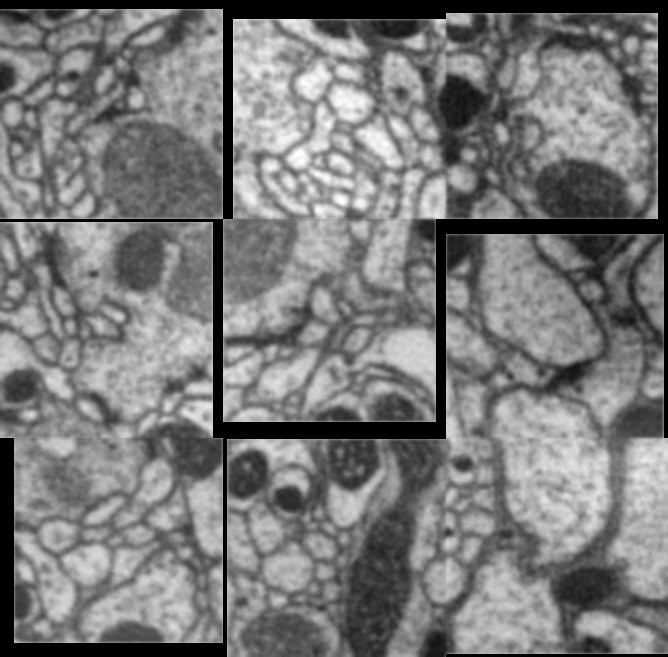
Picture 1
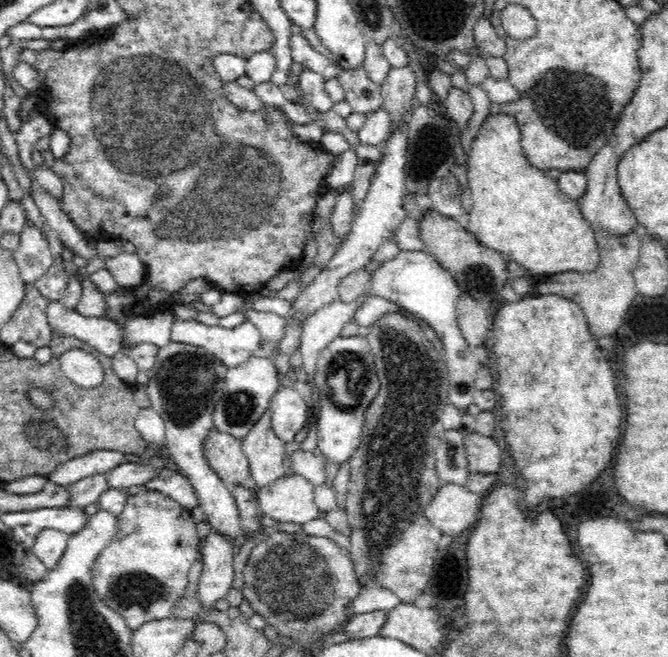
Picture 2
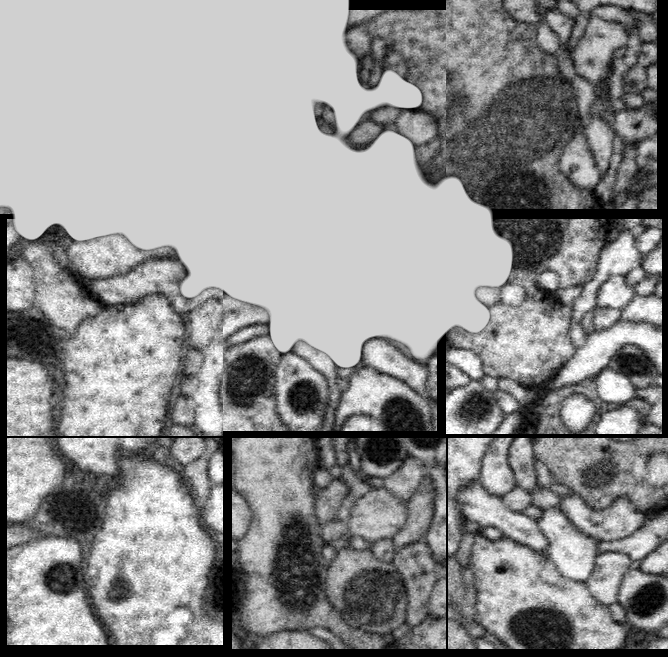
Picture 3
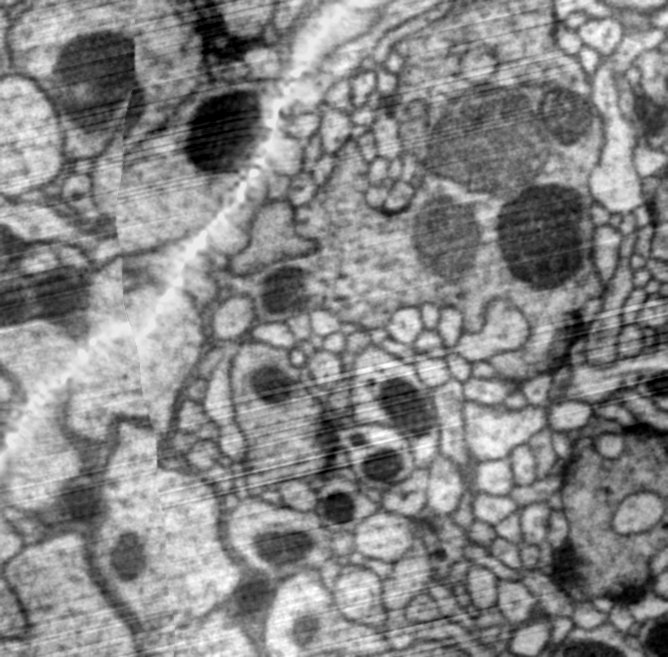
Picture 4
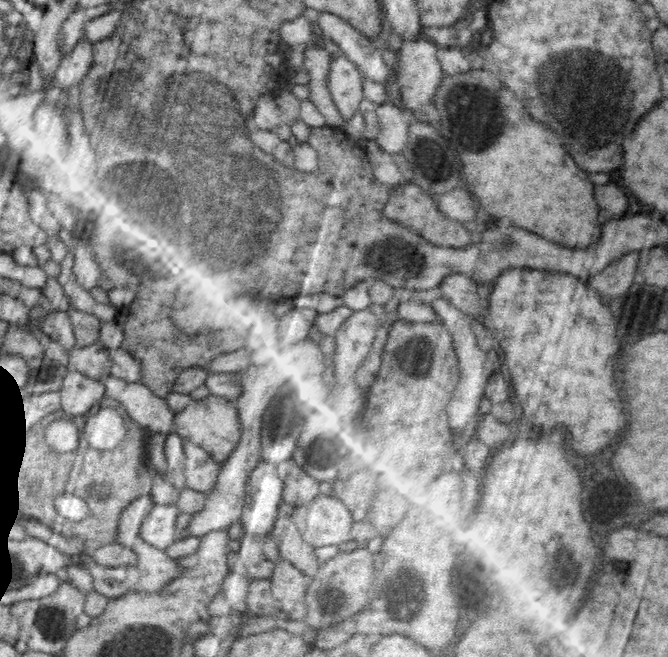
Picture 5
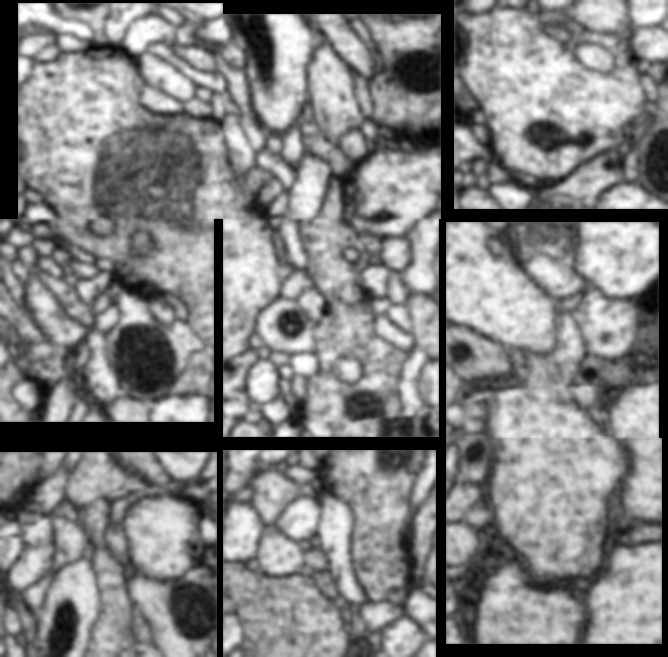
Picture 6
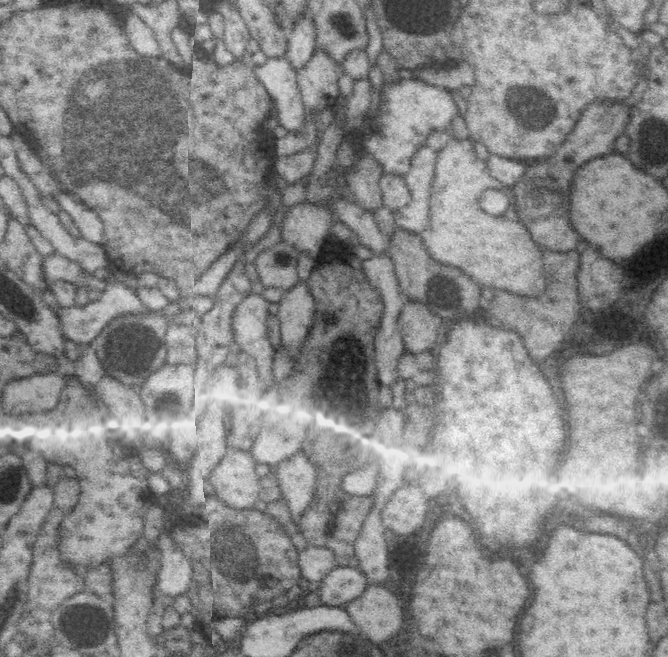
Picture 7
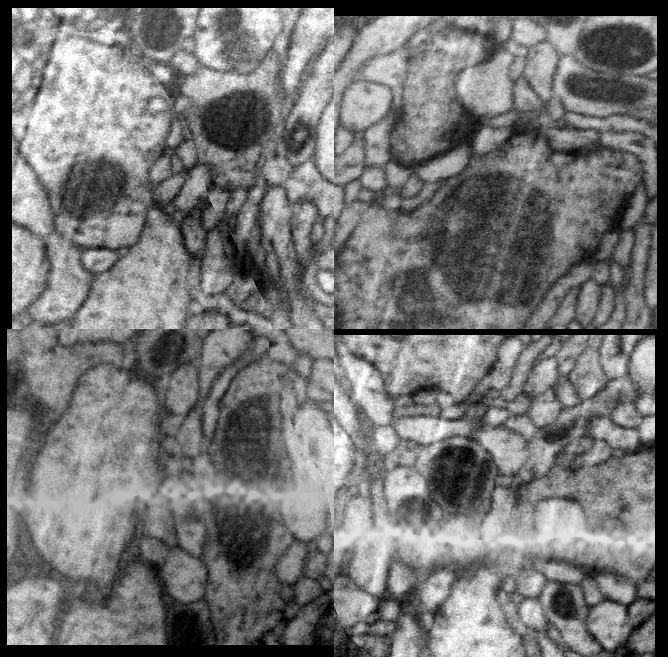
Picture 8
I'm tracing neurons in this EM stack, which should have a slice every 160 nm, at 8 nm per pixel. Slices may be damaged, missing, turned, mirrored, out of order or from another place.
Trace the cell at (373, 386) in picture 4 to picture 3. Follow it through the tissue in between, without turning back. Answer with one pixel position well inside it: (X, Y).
(406, 416)

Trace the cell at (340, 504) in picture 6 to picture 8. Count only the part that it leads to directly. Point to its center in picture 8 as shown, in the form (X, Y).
(289, 568)

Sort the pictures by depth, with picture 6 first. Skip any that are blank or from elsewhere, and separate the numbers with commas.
6, 7, 8, 2, 1, 3, 5, 4

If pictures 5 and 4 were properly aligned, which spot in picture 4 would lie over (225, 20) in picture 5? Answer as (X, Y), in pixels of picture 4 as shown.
(449, 48)

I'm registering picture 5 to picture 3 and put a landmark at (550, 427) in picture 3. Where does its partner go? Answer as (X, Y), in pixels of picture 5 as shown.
(132, 436)

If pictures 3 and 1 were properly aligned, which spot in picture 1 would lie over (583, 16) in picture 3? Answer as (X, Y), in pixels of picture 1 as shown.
(97, 60)

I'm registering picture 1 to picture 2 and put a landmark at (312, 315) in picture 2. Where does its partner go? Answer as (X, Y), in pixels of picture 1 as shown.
(306, 373)

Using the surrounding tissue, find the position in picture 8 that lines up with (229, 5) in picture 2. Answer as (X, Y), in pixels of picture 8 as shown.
(418, 115)

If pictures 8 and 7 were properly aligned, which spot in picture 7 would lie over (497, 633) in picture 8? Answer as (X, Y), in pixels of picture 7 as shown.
(81, 514)

